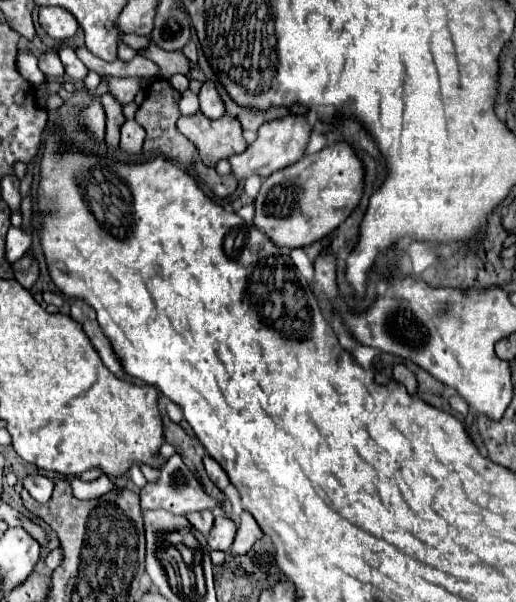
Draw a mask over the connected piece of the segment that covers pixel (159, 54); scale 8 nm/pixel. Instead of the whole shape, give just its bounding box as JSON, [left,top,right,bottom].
[141,43,189,79]

